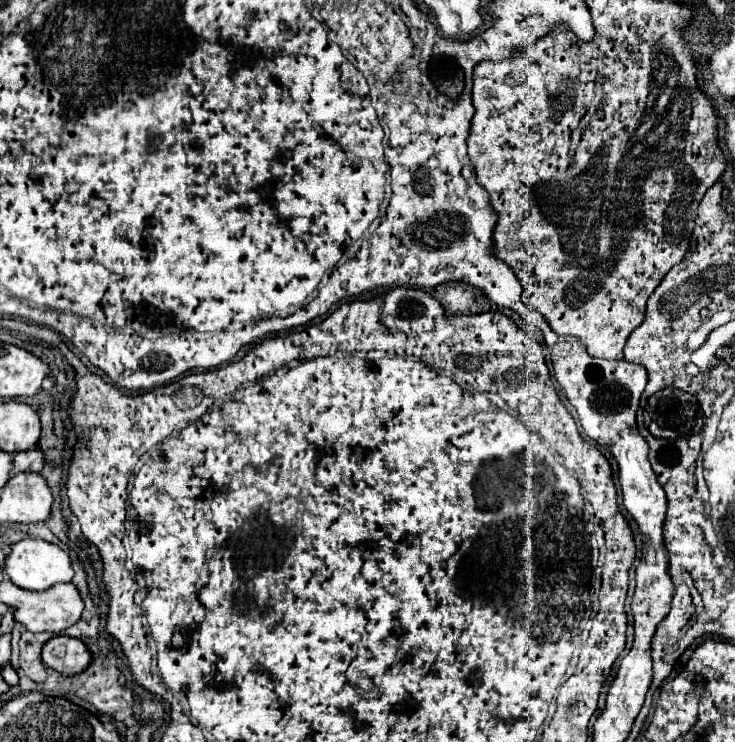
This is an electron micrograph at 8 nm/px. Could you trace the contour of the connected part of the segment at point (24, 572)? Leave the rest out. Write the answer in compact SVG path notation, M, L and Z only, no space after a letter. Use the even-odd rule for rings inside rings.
M26 538L22 542L12 544L12 552L6 558L4 572L10 576L10 580L26 590L48 590L50 586L58 582L70 582L74 576L72 560L66 550L62 550L56 544L50 544L40 538Z

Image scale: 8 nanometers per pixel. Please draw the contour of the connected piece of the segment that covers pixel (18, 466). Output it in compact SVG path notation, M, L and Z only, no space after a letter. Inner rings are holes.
M34 448L28 452L18 452L14 454L14 472L40 472L44 468L44 452Z

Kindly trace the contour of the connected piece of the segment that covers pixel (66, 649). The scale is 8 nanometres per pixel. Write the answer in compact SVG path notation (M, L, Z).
M54 636L42 648L42 662L64 676L74 676L92 664L92 652L78 638Z

